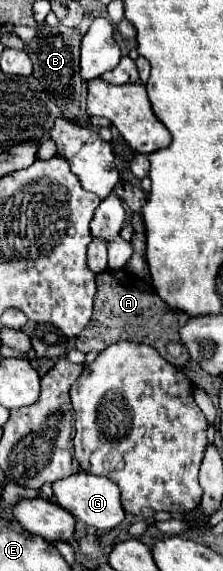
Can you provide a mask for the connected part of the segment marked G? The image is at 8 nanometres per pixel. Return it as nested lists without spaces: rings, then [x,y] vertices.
[[[78,471],[72,477],[56,481],[52,485],[52,489],[54,489],[54,497],[56,497],[58,505],[62,505],[76,519],[84,521],[86,525],[90,525],[98,531],[110,531],[124,519],[124,509],[122,509],[122,503],[120,503],[120,489],[108,477]]]

